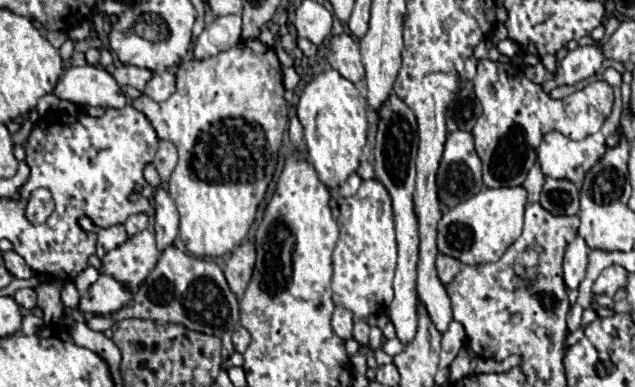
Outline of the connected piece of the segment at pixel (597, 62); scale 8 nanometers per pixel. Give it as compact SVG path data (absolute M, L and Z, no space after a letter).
M603 40L597 42L595 46L585 46L585 48L575 48L571 50L559 64L557 72L547 76L547 80L542 84L543 90L548 94L557 86L563 84L577 84L595 72L601 70L603 66L603 52L601 52Z

